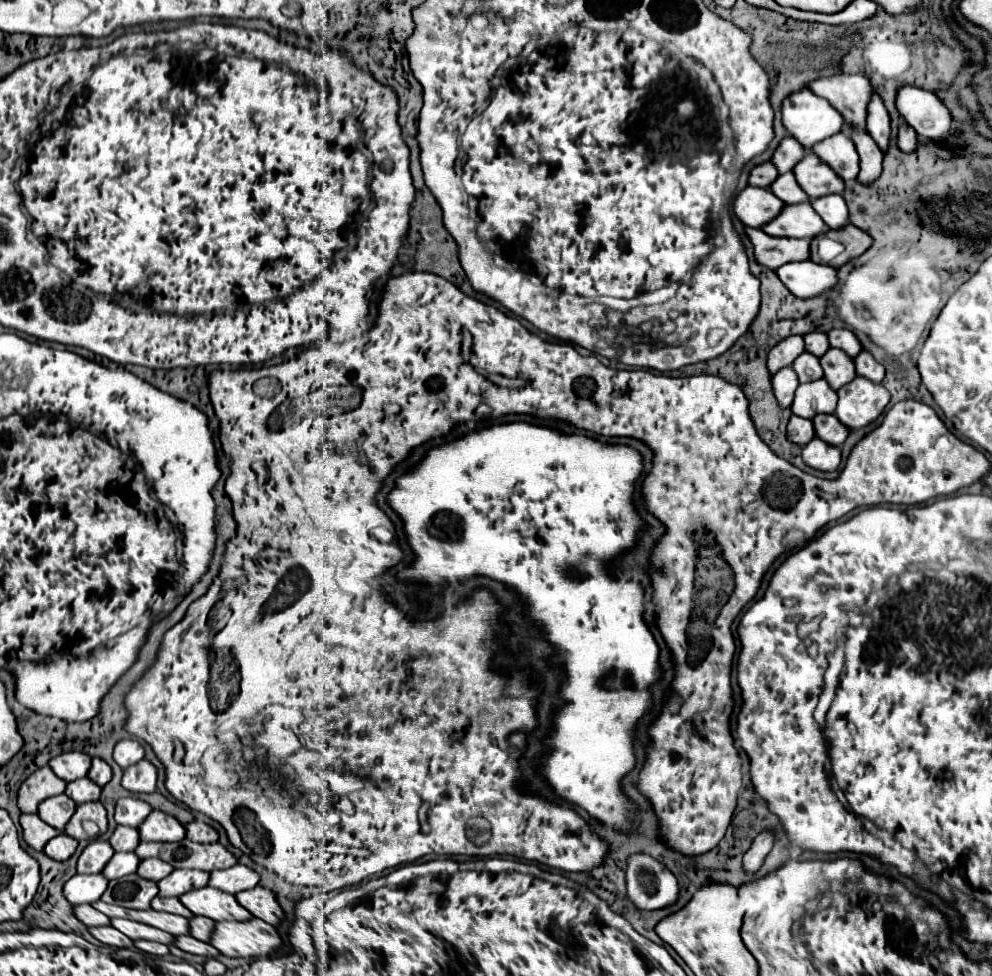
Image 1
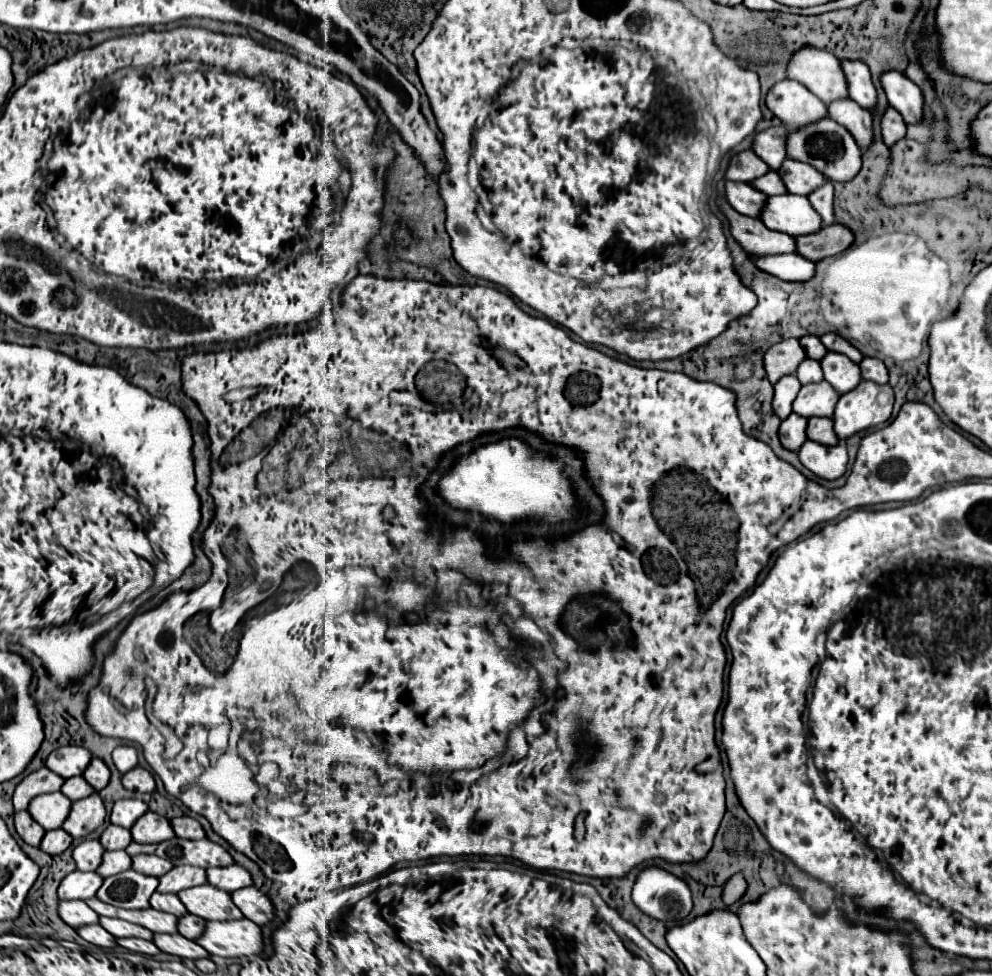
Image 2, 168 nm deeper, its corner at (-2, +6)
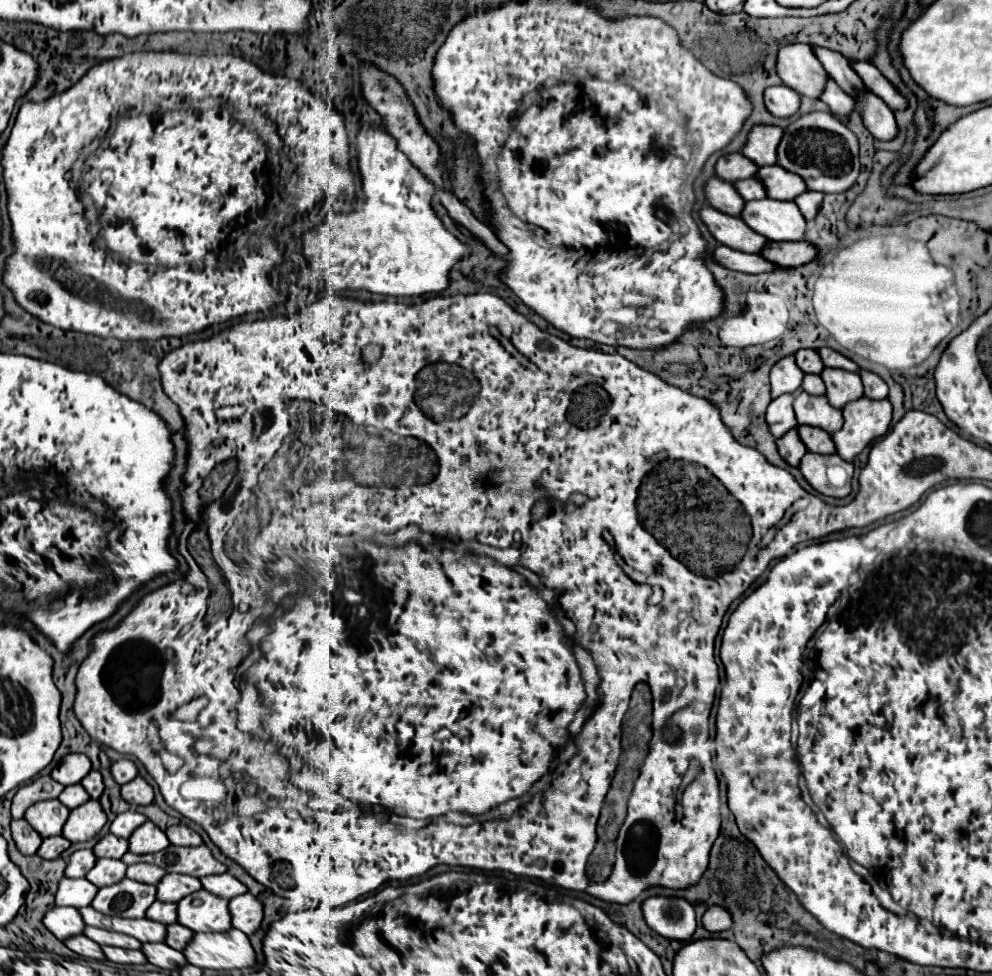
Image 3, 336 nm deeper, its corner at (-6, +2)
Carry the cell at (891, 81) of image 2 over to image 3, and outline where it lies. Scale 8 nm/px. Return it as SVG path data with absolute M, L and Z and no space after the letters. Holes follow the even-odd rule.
M854 60L854 62L850 62L850 66L860 76L862 84L866 86L868 92L882 98L892 110L904 110L906 108L906 100L894 90L892 84L888 84L888 80L880 74L880 70L872 62Z

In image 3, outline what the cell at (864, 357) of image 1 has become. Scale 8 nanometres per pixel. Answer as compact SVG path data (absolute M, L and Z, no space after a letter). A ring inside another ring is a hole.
M862 370L860 378L862 378L862 384L864 384L864 396L866 398L870 398L870 400L884 400L888 396L888 386L886 386L886 382L880 376Z

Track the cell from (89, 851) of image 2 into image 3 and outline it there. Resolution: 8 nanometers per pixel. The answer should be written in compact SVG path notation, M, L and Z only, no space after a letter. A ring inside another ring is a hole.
M76 850L70 856L70 862L64 870L66 878L82 878L86 876L86 872L96 864L96 856L92 854L92 850Z

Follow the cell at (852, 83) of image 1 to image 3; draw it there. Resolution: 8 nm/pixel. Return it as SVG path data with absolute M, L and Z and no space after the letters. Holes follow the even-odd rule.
M808 44L782 46L776 56L776 74L788 88L810 98L818 98L822 94L828 78Z

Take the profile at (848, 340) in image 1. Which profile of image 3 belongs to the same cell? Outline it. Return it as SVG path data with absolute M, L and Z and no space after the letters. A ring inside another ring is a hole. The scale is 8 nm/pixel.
M820 348L818 354L820 354L820 360L824 362L826 368L840 368L840 370L846 370L846 372L856 372L858 370L858 366L852 360L848 360L846 356L838 354L832 348Z

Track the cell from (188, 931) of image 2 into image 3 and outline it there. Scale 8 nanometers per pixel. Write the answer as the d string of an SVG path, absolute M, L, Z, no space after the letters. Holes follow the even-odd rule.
M170 924L168 930L166 930L166 940L164 940L164 944L168 944L168 946L174 948L174 950L184 950L184 946L190 942L192 936L194 936L192 930L188 930L186 926Z

